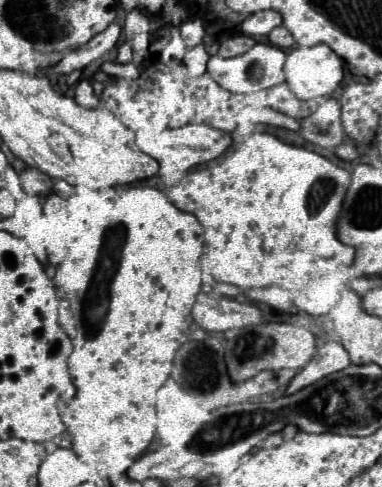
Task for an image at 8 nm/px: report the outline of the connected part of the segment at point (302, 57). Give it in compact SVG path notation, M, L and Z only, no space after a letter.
M295 47L285 61L287 85L299 99L333 95L343 79L343 61L327 47Z

